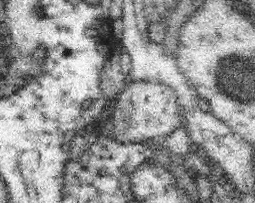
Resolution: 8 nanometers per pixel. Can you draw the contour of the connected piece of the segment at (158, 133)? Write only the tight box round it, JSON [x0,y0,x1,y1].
[109,80,183,145]

